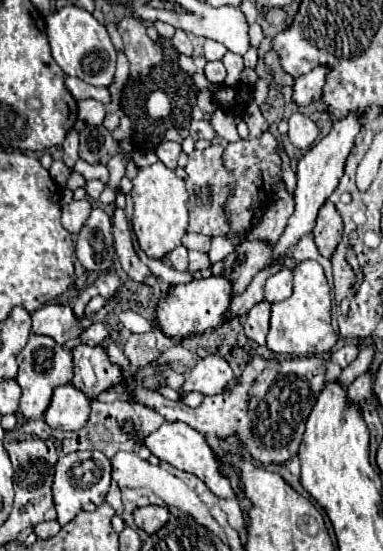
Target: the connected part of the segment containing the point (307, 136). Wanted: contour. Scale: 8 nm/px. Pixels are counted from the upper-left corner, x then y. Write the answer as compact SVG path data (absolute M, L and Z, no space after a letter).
M293 113L289 117L289 139L295 147L307 151L317 139L317 135L319 135L319 129L307 115Z

